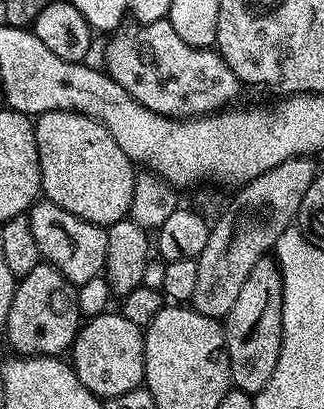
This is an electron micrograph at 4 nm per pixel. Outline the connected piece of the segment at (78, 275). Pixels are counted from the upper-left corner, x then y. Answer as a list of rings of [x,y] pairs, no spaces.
[[[45,200],[35,202],[28,211],[28,217],[32,224],[32,236],[36,236],[36,248],[40,248],[43,259],[75,286],[83,286],[105,271],[108,236],[103,227],[72,216],[72,212],[64,212],[64,208]]]

